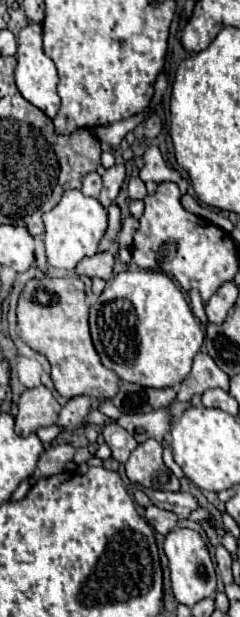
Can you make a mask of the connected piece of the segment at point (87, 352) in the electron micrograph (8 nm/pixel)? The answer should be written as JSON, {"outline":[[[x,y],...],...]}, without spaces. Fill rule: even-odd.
{"outline":[[[44,277],[32,279],[24,287],[18,301],[18,331],[20,339],[34,351],[44,355],[52,365],[52,381],[56,391],[70,399],[78,395],[112,399],[118,393],[120,379],[114,371],[102,365],[88,329],[88,305],[84,283],[80,277]]]}

